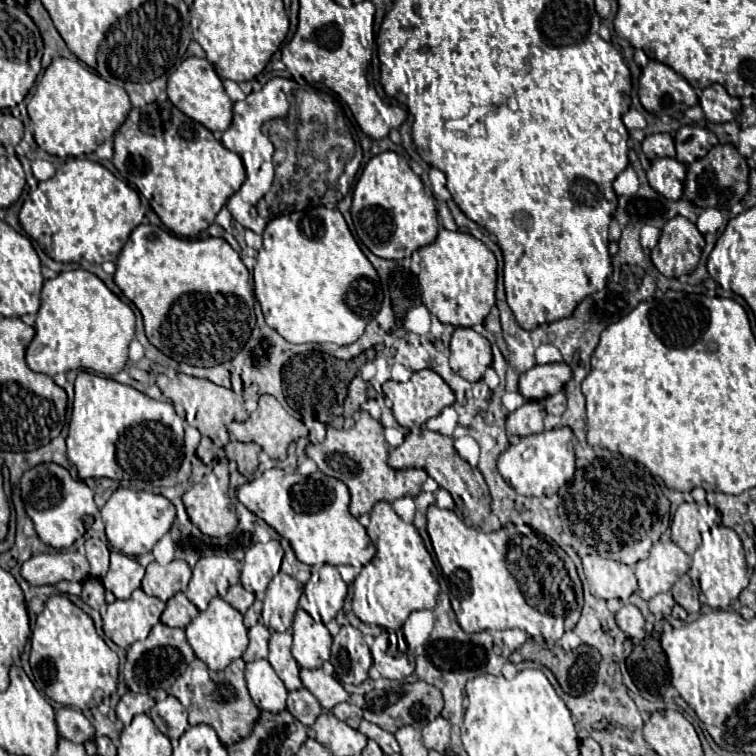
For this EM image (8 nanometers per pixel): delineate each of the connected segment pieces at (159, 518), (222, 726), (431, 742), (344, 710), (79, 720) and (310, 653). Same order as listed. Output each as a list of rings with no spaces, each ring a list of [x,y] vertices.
[[[118,488],[102,508],[102,520],[110,546],[126,556],[140,556],[150,552],[154,544],[170,530],[174,518],[176,518],[176,508],[168,498],[144,490],[134,492],[128,488]]]
[[[234,660],[228,668],[214,672],[206,668],[202,662],[192,662],[190,668],[168,688],[168,694],[176,696],[182,706],[188,710],[190,724],[208,724],[216,730],[218,738],[228,746],[246,738],[252,732],[254,722],[258,720],[260,710],[252,702],[246,680],[244,680],[244,660]]]
[[[442,716],[422,728],[422,742],[428,750],[444,752],[450,744],[450,722]]]
[[[342,702],[342,704],[334,706],[334,708],[332,708],[332,714],[334,714],[338,720],[346,722],[348,726],[352,726],[352,728],[358,728],[360,722],[362,722],[362,708],[358,708],[358,706],[352,704],[352,702]]]
[[[60,708],[56,712],[56,726],[60,736],[78,744],[84,744],[94,736],[94,726],[90,724],[90,720],[74,708]]]
[[[298,608],[294,616],[294,644],[292,656],[302,668],[322,668],[326,660],[330,660],[332,636],[322,622],[314,622],[314,618]]]

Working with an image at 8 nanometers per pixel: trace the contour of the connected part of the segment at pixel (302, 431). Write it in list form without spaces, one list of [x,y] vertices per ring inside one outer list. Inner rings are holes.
[[[268,394],[260,396],[258,410],[254,414],[250,414],[250,418],[246,422],[232,422],[232,424],[228,424],[228,432],[240,442],[256,442],[256,444],[260,444],[262,450],[274,460],[282,460],[286,456],[286,450],[288,450],[290,442],[306,437],[309,433],[308,428],[298,418],[288,414],[280,406],[280,402],[274,396],[268,396]]]

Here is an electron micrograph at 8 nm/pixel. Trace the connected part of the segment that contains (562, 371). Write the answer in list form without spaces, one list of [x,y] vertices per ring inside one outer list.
[[[566,362],[534,366],[520,376],[520,394],[526,400],[542,400],[558,394],[572,378],[572,370]]]

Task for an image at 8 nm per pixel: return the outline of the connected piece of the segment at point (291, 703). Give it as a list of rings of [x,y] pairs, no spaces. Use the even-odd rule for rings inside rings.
[[[298,688],[296,692],[288,692],[286,710],[292,712],[292,716],[296,716],[304,726],[312,726],[314,720],[320,716],[322,706],[306,688]]]

